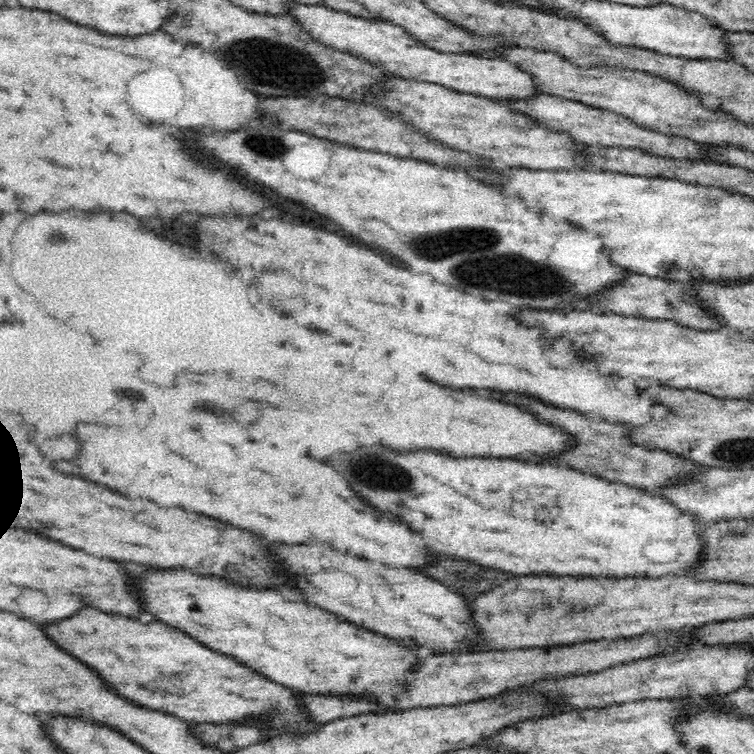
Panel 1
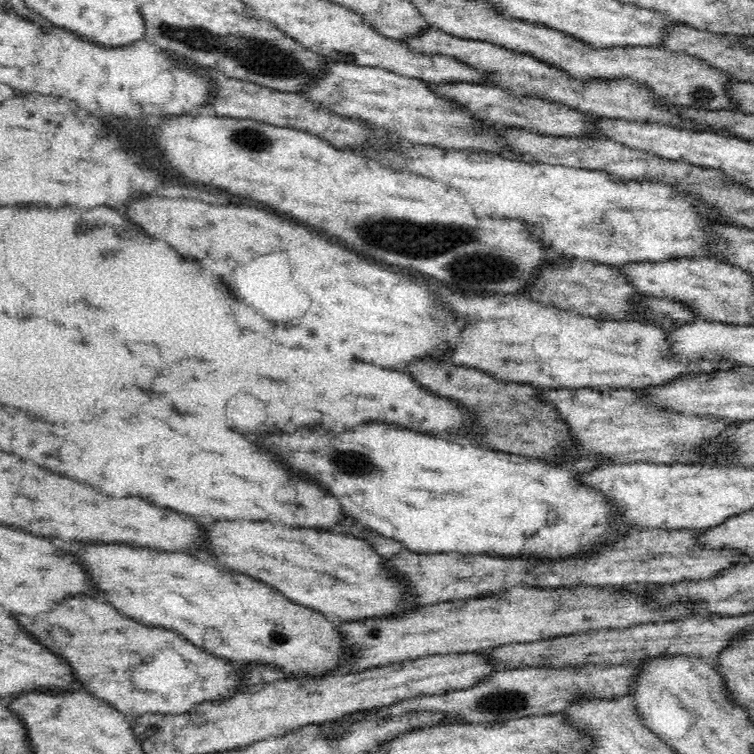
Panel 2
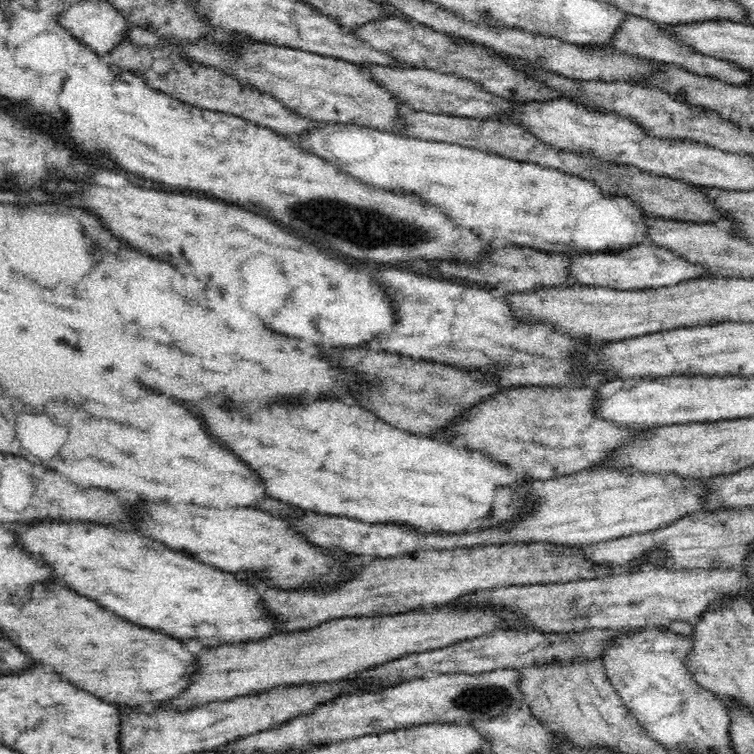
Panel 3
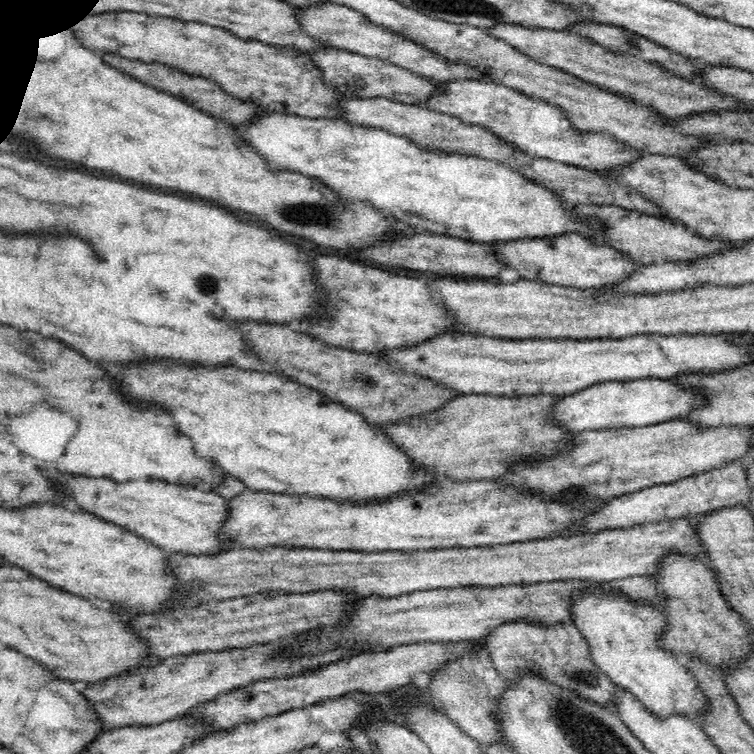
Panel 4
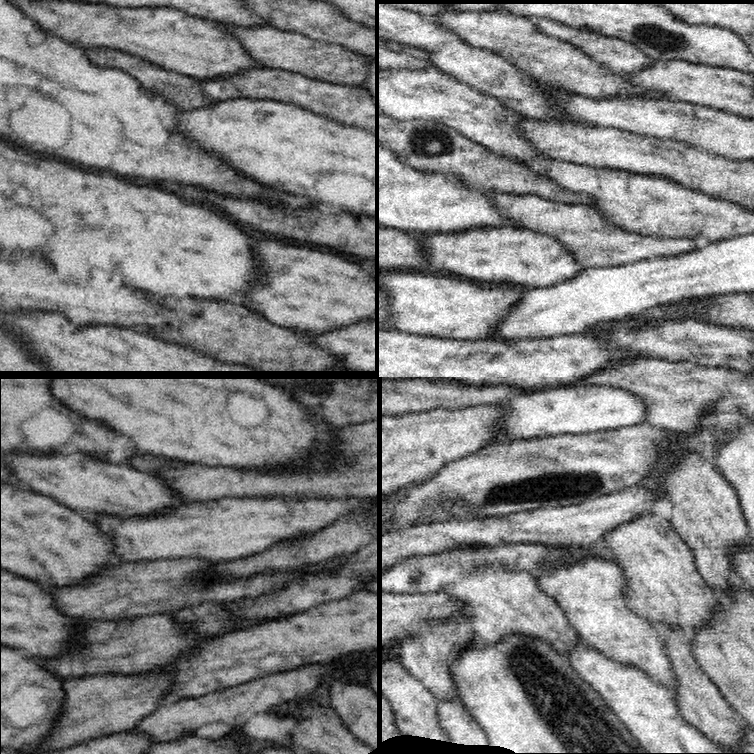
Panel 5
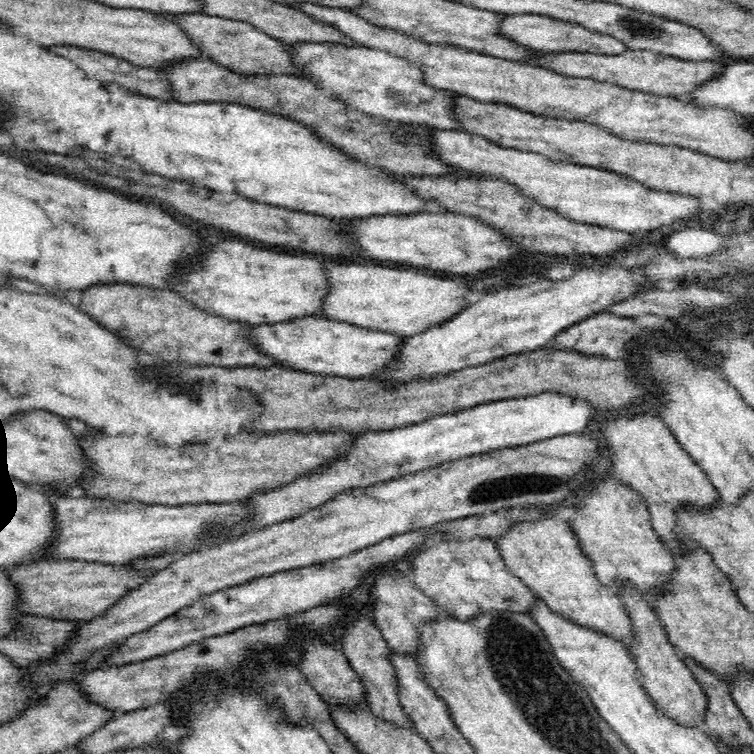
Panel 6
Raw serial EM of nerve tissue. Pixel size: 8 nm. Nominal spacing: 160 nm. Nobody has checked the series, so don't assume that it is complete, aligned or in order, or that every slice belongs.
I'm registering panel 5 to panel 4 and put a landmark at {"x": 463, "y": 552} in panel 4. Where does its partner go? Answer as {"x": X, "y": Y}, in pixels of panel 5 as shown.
{"x": 467, "y": 551}

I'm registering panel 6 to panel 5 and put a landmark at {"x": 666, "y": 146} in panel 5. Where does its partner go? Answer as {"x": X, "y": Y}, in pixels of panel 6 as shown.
{"x": 665, "y": 143}

